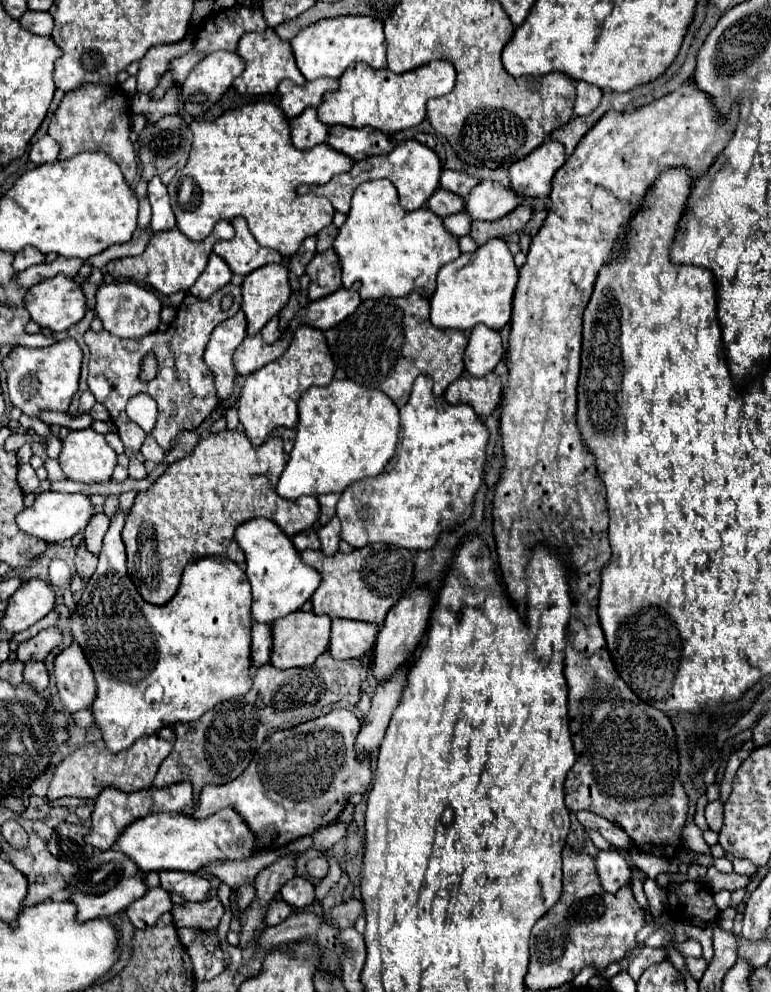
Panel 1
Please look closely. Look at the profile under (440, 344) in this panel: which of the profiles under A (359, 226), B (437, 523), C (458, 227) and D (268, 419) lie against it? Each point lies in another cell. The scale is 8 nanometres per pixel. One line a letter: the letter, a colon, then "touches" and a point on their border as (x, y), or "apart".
A: touches (397, 297)
B: touches (432, 388)
C: apart
D: touches (329, 350)

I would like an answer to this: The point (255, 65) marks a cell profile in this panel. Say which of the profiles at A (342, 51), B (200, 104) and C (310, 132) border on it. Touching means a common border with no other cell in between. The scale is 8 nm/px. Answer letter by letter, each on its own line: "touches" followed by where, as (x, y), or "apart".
A: touches (296, 64)
B: touches (242, 70)
C: apart

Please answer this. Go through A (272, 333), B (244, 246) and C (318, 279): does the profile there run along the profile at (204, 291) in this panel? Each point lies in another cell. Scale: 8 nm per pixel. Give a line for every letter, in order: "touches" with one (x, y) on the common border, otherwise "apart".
A: apart
B: touches (224, 261)
C: apart

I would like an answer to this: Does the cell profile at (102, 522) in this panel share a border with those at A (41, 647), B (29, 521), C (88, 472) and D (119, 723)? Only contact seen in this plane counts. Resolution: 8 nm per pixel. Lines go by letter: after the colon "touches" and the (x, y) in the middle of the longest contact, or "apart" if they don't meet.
A: apart
B: touches (88, 522)
C: apart
D: touches (103, 539)

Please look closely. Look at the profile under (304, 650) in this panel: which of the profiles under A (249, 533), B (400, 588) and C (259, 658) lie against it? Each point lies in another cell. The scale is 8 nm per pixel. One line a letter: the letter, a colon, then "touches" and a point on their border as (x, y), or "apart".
A: touches (285, 616)
B: touches (322, 615)
C: touches (272, 642)

